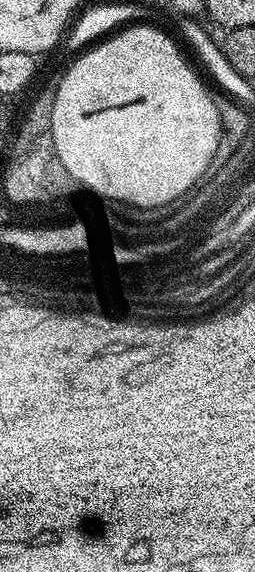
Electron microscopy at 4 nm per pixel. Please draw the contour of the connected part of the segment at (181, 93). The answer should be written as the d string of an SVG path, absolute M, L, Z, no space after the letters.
M129 24L127 27L113 32L107 39L93 44L91 48L76 57L79 64L72 69L67 80L64 81L63 89L60 89L59 100L56 101L55 130L60 156L63 157L64 162L67 162L72 173L76 174L76 177L80 177L80 180L87 181L88 185L92 185L94 189L99 189L102 193L145 204L155 204L175 197L176 193L187 188L187 185L191 184L192 178L204 169L205 161L208 161L209 154L212 154L213 145L216 145L217 121L216 110L213 109L212 102L204 94L205 78L200 78L192 70L193 62L191 60L188 62L180 54L179 47L162 30L146 24Z

